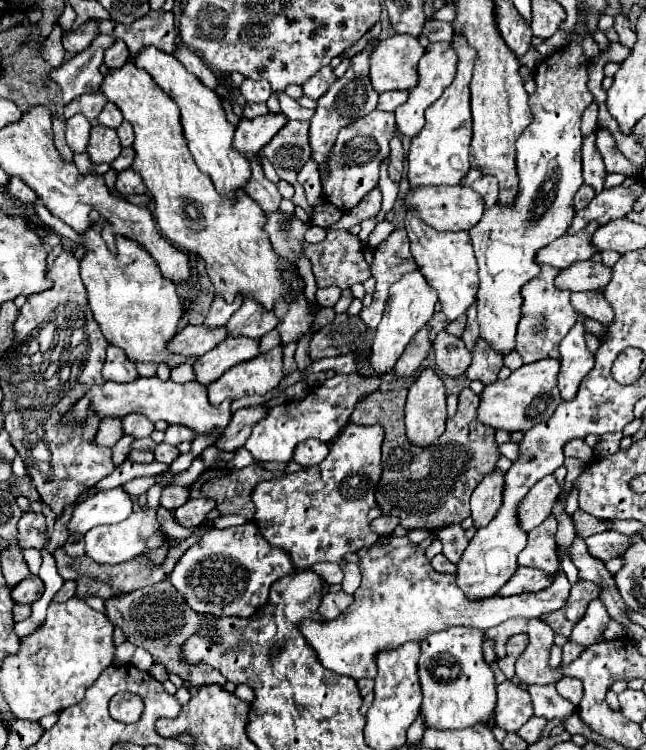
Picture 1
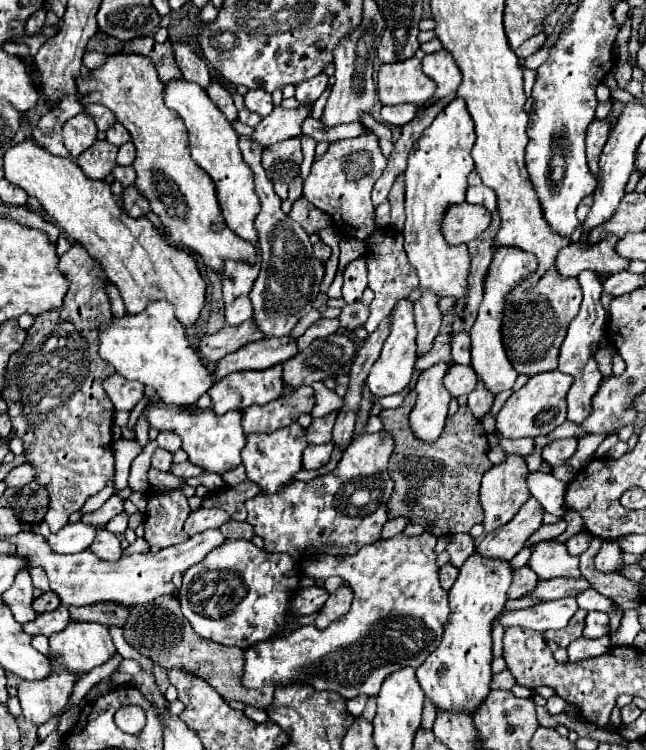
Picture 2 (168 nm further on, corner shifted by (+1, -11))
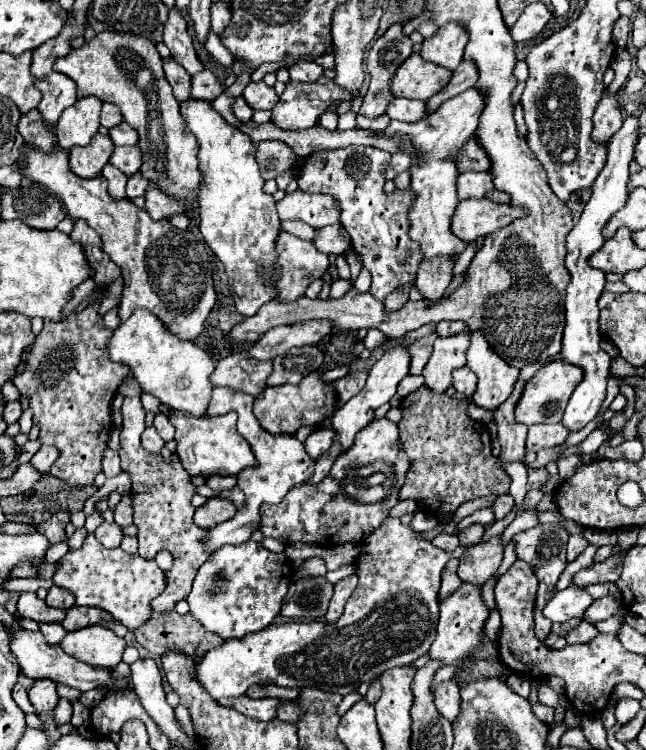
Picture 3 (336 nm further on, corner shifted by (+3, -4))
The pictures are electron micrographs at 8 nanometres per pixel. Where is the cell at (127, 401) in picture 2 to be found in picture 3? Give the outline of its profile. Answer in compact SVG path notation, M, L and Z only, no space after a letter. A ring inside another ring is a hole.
M128 375L124 379L124 383L118 389L124 395L124 405L122 405L122 433L120 433L120 467L122 471L130 473L130 481L132 481L132 505L134 505L134 525L138 527L138 543L140 543L140 551L138 555L144 559L154 559L158 551L168 549L174 557L172 567L164 573L166 575L166 589L152 601L152 609L158 613L168 613L174 611L174 605L180 599L186 599L192 587L192 581L200 569L200 565L204 565L204 561L208 561L208 557L212 555L212 549L208 549L202 539L206 535L206 529L194 525L194 511L196 507L190 503L196 487L192 485L192 477L184 471L178 455L174 453L172 461L166 463L162 459L162 455L154 455L148 453L142 445L140 445L140 435L146 429L144 425L144 407L140 403L140 393L142 389L138 387L136 379L132 375Z

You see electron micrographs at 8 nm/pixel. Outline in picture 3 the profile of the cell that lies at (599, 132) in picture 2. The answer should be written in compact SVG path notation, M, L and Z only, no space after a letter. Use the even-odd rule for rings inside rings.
M602 95L592 119L594 119L594 139L608 141L624 121L618 95Z

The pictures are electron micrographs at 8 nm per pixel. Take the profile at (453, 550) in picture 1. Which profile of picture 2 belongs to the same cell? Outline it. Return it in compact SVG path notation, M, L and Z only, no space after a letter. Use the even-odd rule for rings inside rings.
M462 534L462 536L450 536L448 538L448 546L446 546L446 552L450 554L450 564L460 568L464 564L464 560L474 554L476 546L474 546L474 540L470 538L470 534Z

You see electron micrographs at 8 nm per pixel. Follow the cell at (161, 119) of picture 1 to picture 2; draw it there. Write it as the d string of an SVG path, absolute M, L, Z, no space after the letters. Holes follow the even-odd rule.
M116 52L108 56L104 66L92 70L92 78L78 78L76 84L78 92L84 94L82 104L104 104L130 132L136 146L136 160L132 164L136 170L134 186L150 202L152 212L162 220L166 240L176 248L196 252L216 274L224 274L226 260L254 264L256 246L236 236L230 228L224 228L214 182L194 164L194 160L190 160L186 128L182 118L164 106L164 84L160 82L152 62L140 54ZM214 226L220 226L220 230L214 230Z

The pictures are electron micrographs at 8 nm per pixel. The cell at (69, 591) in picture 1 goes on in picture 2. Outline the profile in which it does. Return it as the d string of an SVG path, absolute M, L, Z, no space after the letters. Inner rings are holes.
M60 604L56 610L52 612L44 612L44 614L38 614L36 620L32 622L26 622L22 624L22 630L26 634L44 634L44 636L50 636L54 632L60 632L62 628L66 628L70 620L70 614L68 614L68 608L66 604Z

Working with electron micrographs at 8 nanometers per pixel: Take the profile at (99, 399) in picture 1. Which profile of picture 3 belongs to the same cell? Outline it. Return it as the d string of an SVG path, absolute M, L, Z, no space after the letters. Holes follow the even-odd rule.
M174 413L170 419L176 427L176 453L190 475L238 475L246 467L256 467L256 457L250 445L236 431L236 413L226 413L220 417L192 417Z

